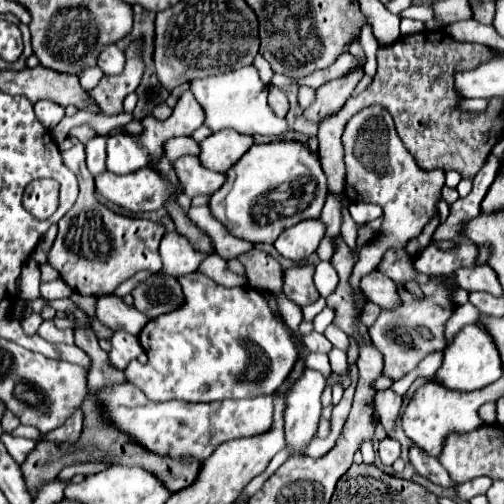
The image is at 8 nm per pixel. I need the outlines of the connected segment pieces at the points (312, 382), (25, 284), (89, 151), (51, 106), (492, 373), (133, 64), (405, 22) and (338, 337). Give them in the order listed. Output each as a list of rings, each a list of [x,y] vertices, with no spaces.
[[[316,370],[306,372],[292,384],[286,394],[286,444],[290,458],[304,456],[310,442],[316,438],[320,420],[320,396],[326,387],[326,377]]]
[[[30,258],[24,268],[22,268],[22,276],[20,276],[20,298],[26,302],[32,302],[40,296],[40,268],[38,264]]]
[[[94,136],[94,140],[90,140],[86,144],[86,164],[88,164],[88,170],[94,176],[104,172],[106,170],[104,160],[106,160],[106,136]]]
[[[38,100],[34,104],[34,114],[42,122],[42,126],[52,132],[54,126],[64,118],[64,108],[54,104],[54,102],[50,102],[50,100]]]
[[[470,324],[470,326],[462,328],[456,334],[454,342],[444,350],[444,360],[442,360],[442,366],[434,374],[434,382],[442,384],[448,390],[472,392],[472,390],[480,390],[492,382],[496,382],[500,376],[502,376],[500,356],[498,356],[498,350],[492,342],[490,334],[482,326]]]
[[[136,44],[126,48],[126,68],[118,76],[104,76],[100,84],[90,90],[90,96],[102,108],[102,114],[120,114],[124,98],[136,90],[140,84],[144,64],[140,60],[140,50]]]
[[[402,18],[400,22],[400,32],[402,36],[410,36],[410,34],[418,34],[422,32],[422,24],[418,24],[418,20],[412,20],[412,18]]]
[[[331,323],[327,327],[324,335],[332,343],[334,347],[340,348],[345,352],[346,350],[348,350],[348,346],[349,346],[348,336],[338,327],[336,327],[333,323]]]

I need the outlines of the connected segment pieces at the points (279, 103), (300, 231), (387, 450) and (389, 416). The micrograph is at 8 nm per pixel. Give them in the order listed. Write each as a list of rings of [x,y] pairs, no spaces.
[[[270,88],[270,94],[268,94],[268,104],[272,108],[272,112],[278,116],[278,118],[284,118],[286,112],[288,112],[288,100],[284,96],[284,92],[280,88]]]
[[[304,220],[302,224],[294,224],[294,228],[288,228],[278,236],[274,242],[274,248],[280,256],[300,262],[306,260],[320,244],[324,236],[324,224],[320,220]]]
[[[384,438],[378,446],[378,456],[384,466],[392,466],[400,458],[400,452],[402,452],[402,446],[394,438]]]
[[[380,390],[376,394],[376,410],[380,412],[380,422],[382,422],[388,436],[394,434],[396,420],[402,414],[402,403],[402,396],[394,394],[392,390]]]

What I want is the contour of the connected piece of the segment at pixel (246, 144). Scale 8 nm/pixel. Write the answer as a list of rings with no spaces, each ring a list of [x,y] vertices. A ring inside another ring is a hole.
[[[220,130],[200,142],[198,160],[204,168],[226,172],[252,146],[252,138],[234,130]]]

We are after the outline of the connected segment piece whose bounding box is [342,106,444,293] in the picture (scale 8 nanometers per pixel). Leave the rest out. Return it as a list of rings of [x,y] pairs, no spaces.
[[[368,106],[352,116],[344,128],[342,144],[346,164],[346,198],[350,202],[372,202],[384,210],[378,232],[386,232],[386,236],[378,236],[374,244],[366,244],[366,248],[362,248],[358,254],[358,264],[354,266],[349,279],[355,293],[359,293],[360,278],[378,266],[384,252],[404,248],[404,244],[410,238],[416,238],[422,232],[422,226],[436,214],[436,202],[444,186],[444,172],[426,172],[416,166],[412,154],[404,148],[396,134],[392,116],[382,106]]]

